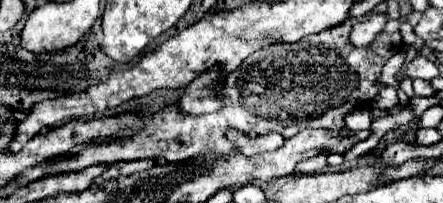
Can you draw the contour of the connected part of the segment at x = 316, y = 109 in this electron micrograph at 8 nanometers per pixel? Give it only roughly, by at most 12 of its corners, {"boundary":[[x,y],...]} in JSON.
{"boundary":[[346,27],[262,47],[226,77],[224,109],[150,115],[132,135],[30,169],[236,153],[226,127],[284,139],[340,129],[402,49]]}

